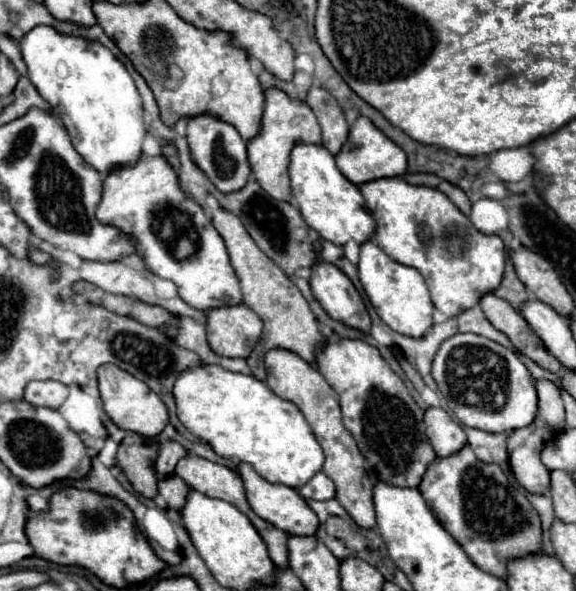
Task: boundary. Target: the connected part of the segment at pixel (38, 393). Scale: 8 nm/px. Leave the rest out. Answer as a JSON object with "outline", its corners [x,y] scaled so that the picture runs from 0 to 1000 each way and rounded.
{"outline":[[[80,643],[80,646],[52,646],[42,663],[42,677],[56,687],[80,687],[80,690],[104,690],[118,673],[118,653]]]}

